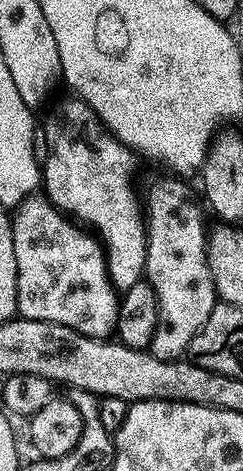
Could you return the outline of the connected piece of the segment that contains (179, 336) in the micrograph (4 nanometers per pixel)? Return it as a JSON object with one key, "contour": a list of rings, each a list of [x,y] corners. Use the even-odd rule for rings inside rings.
{"contour":[[[167,177],[171,179],[163,179],[160,183],[155,183],[151,188],[147,191],[147,199],[145,195],[145,215],[146,215],[146,223],[145,228],[147,231],[147,265],[145,270],[145,279],[149,284],[151,290],[155,294],[155,301],[157,304],[157,319],[158,323],[155,329],[155,333],[153,338],[149,343],[149,351],[150,354],[156,355],[157,358],[161,360],[182,360],[184,356],[188,354],[189,348],[191,346],[191,340],[195,338],[196,335],[202,331],[203,326],[209,321],[209,317],[213,313],[213,309],[217,305],[217,296],[214,287],[214,279],[210,273],[210,267],[207,264],[207,242],[208,242],[208,234],[209,227],[206,227],[203,224],[203,211],[204,208],[201,206],[199,208],[199,203],[195,200],[195,195],[190,191],[189,188],[186,187],[186,182],[180,181],[175,177]]]}

